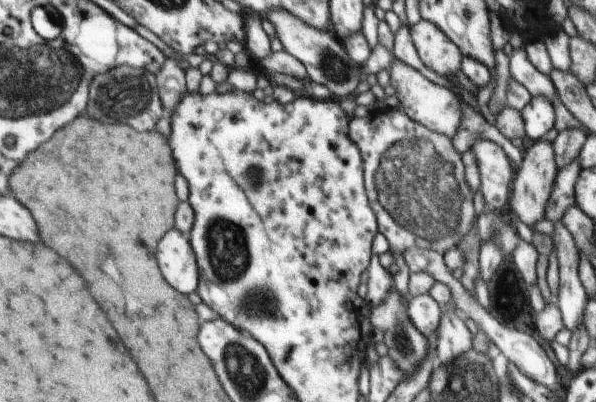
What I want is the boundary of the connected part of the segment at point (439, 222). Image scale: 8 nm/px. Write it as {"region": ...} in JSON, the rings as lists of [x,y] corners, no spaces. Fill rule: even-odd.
{"region":[[[387,106],[371,110],[364,118],[353,117],[348,124],[348,137],[358,146],[363,164],[364,187],[370,207],[377,219],[378,233],[388,240],[390,254],[403,255],[410,248],[434,250],[444,255],[472,230],[473,194],[464,180],[464,164],[448,136],[428,130],[414,122],[402,109]]]}

